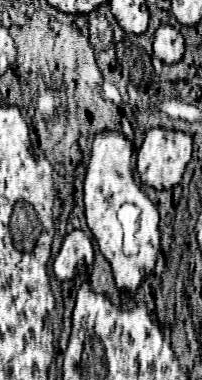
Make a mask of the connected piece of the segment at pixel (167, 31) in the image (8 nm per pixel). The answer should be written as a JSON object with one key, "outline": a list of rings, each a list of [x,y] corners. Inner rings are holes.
{"outline":[[[159,26],[153,38],[153,52],[165,64],[179,62],[185,52],[183,36],[179,34],[179,30],[175,30],[173,26]]]}

